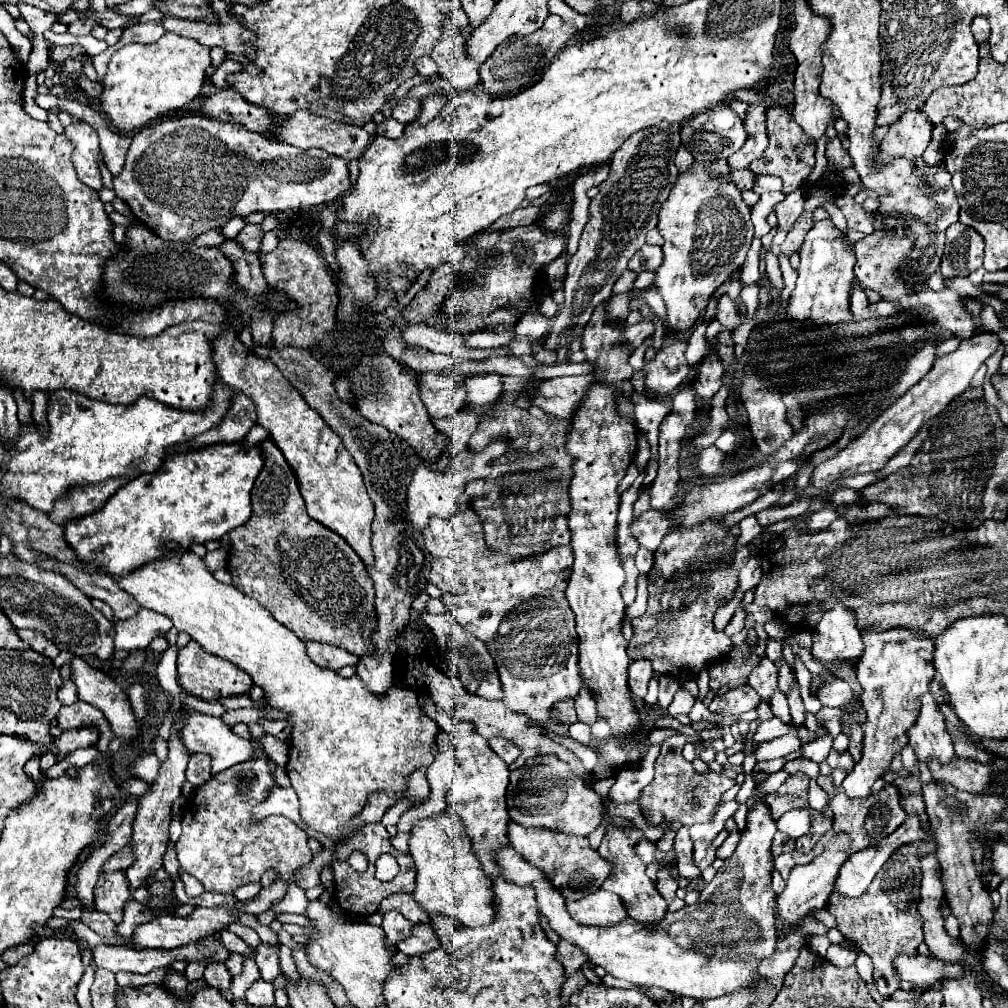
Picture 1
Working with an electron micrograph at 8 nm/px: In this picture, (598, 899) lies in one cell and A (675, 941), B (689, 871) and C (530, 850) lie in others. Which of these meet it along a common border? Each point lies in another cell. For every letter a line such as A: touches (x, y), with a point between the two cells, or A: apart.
A: touches (590, 925)
B: apart
C: touches (585, 896)

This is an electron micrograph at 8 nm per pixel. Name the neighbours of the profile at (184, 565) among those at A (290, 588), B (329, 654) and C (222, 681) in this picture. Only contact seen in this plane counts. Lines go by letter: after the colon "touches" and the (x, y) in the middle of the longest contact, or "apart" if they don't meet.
A: touches (269, 612)
B: touches (315, 662)
C: touches (224, 660)

